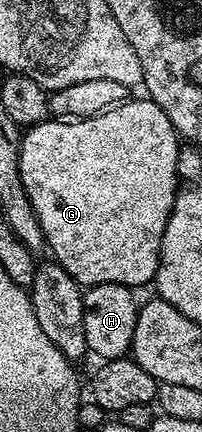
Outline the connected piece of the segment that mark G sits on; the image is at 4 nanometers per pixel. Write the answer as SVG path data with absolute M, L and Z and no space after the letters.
M147 97L131 98L118 107L112 107L101 115L95 115L93 119L45 121L23 132L20 141L20 172L22 173L22 185L26 189L26 197L30 197L30 205L34 205L34 213L38 217L38 225L42 225L47 250L49 252L52 250L51 258L59 263L81 288L87 289L103 283L121 283L124 287L139 289L143 283L151 284L155 280L156 270L160 264L162 233L166 229L168 214L172 211L172 202L178 194L176 142L178 142L176 130L172 128L172 123L166 117L166 113L162 113L159 105Z

